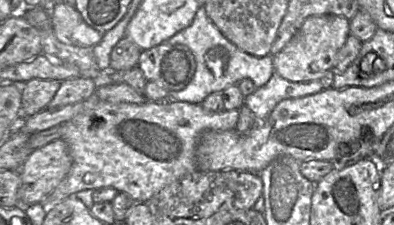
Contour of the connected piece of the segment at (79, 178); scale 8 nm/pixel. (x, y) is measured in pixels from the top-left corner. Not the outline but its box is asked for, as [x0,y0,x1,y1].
[39,101,238,208]

